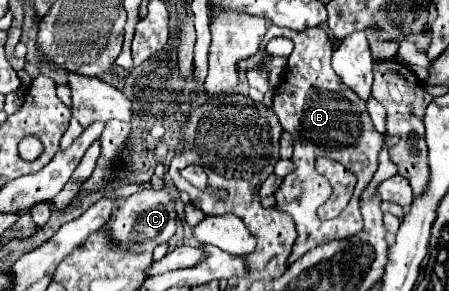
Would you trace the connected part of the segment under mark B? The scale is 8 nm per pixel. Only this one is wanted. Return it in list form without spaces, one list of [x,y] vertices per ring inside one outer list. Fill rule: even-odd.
[[[270,24],[262,40],[260,52],[265,50],[266,44],[277,35],[286,36],[294,42],[294,52],[288,58],[286,78],[276,88],[274,104],[272,104],[282,128],[294,136],[292,162],[296,170],[288,174],[282,186],[276,190],[276,200],[278,200],[276,206],[292,214],[298,230],[298,238],[294,242],[287,262],[291,265],[308,250],[324,242],[344,240],[362,230],[358,200],[362,190],[370,184],[372,172],[376,172],[376,160],[382,148],[382,136],[372,126],[370,114],[366,110],[366,102],[360,100],[346,84],[342,84],[336,72],[332,72],[332,64],[330,64],[332,42],[328,40],[322,28],[296,32],[290,28]],[[316,156],[332,156],[358,178],[358,184],[348,208],[344,208],[344,212],[334,220],[320,220],[317,216],[317,209],[328,200],[332,194],[332,187],[329,181],[315,170]],[[310,199],[313,199],[313,203]]]

